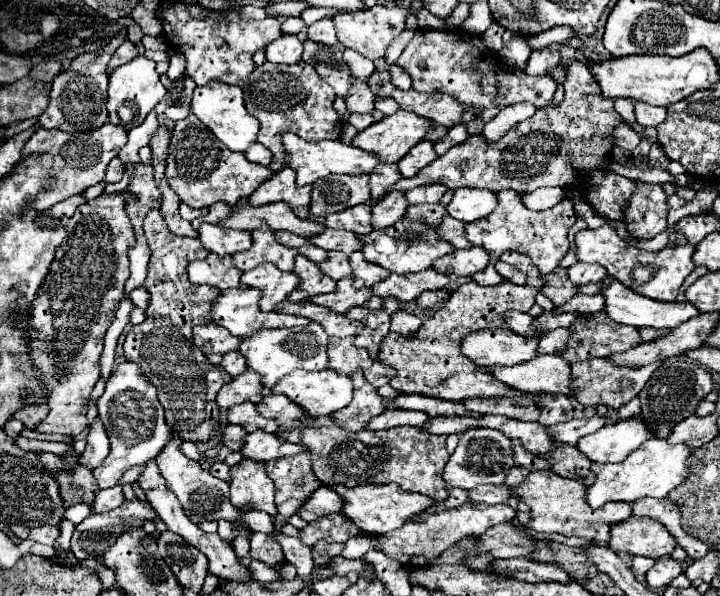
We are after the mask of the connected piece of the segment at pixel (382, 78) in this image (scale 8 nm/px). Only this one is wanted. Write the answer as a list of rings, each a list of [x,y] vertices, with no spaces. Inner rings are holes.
[[[376,70],[376,72],[366,80],[366,84],[368,84],[370,92],[372,92],[376,98],[380,98],[380,96],[390,96],[390,94],[396,90],[396,86],[392,84],[392,76],[390,76],[388,70],[382,70],[382,72]]]

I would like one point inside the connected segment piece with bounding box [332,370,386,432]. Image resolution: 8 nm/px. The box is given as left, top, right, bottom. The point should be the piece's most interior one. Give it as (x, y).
(367, 403)

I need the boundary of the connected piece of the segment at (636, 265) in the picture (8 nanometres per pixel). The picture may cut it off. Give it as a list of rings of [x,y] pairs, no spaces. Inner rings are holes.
[[[608,224],[600,226],[596,230],[590,230],[590,228],[580,230],[576,234],[576,248],[578,248],[578,260],[580,262],[602,264],[602,266],[606,266],[608,274],[614,276],[616,280],[620,280],[624,286],[632,288],[634,292],[638,292],[642,296],[664,300],[664,302],[676,300],[682,282],[696,268],[696,264],[692,260],[692,254],[696,248],[692,244],[666,246],[658,252],[646,252],[646,250],[638,250],[630,242],[622,240],[616,234],[616,230]]]

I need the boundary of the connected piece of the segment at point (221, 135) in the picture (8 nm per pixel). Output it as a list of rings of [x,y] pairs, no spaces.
[[[208,82],[204,86],[196,86],[194,96],[192,96],[192,112],[230,150],[246,152],[258,140],[260,122],[254,116],[250,116],[250,112],[246,110],[246,106],[244,106],[244,90],[240,86],[230,86],[226,82],[224,84],[222,82]]]

